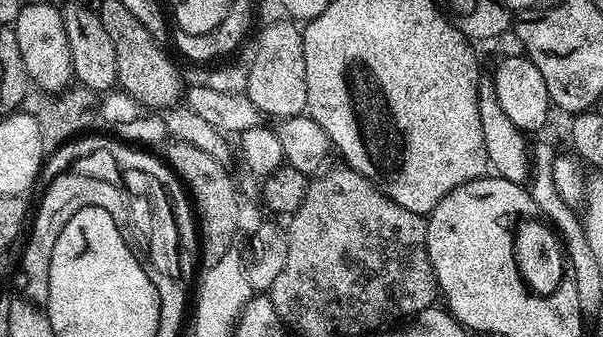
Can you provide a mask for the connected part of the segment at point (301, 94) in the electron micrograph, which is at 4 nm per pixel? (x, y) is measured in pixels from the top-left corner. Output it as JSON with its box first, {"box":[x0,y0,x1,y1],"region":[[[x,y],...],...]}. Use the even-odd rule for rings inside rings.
{"box":[244,19,307,121],"region":[[[284,19],[267,25],[258,34],[257,48],[252,49],[251,74],[247,74],[244,91],[251,102],[255,102],[262,117],[277,116],[278,121],[302,115],[307,109],[307,62],[303,54],[302,29],[292,19]]]}

